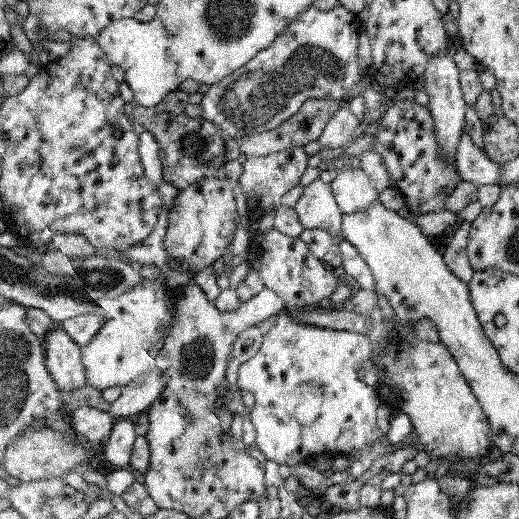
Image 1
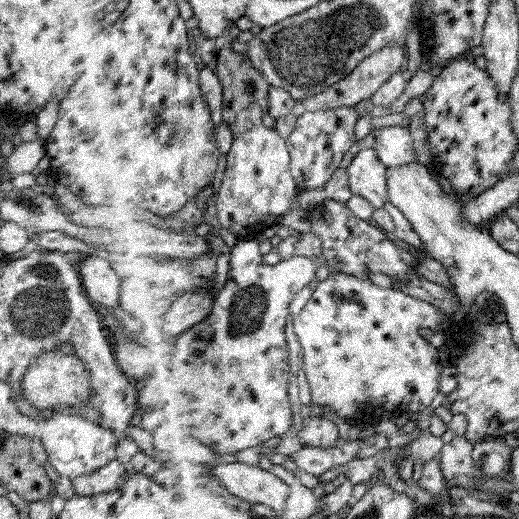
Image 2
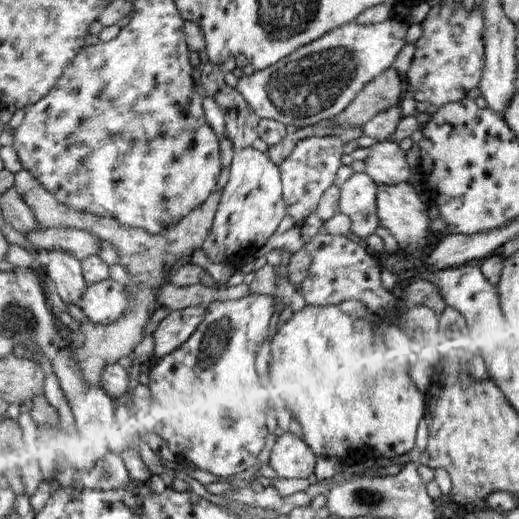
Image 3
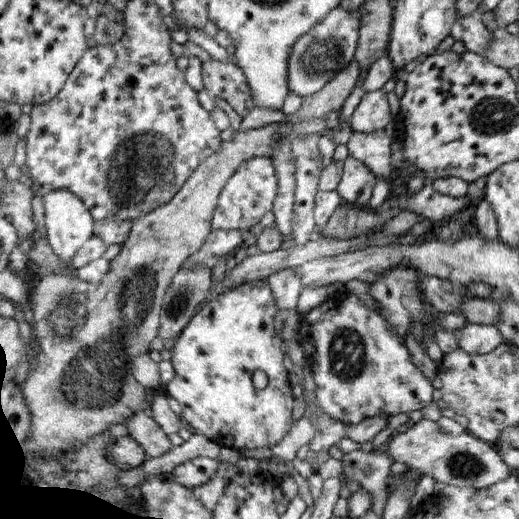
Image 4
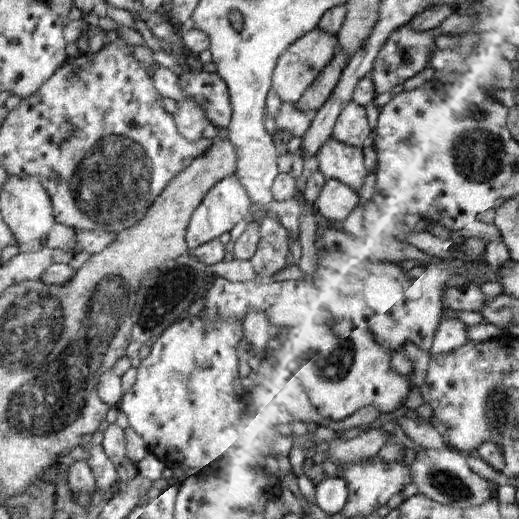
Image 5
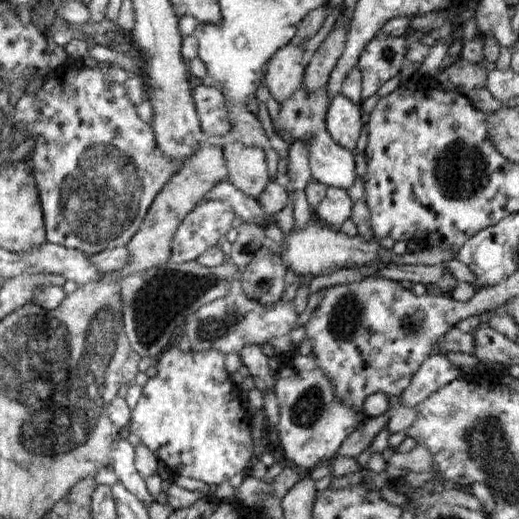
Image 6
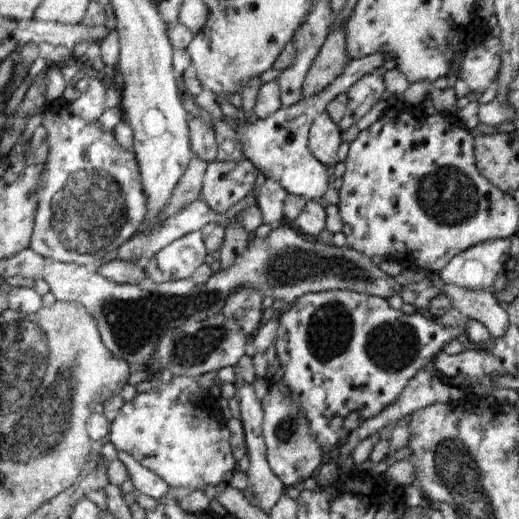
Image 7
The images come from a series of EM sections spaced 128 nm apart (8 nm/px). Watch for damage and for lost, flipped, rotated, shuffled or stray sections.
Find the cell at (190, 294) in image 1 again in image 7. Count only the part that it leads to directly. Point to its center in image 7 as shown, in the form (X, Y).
(175, 431)

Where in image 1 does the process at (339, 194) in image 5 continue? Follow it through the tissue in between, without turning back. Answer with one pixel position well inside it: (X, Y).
(317, 209)

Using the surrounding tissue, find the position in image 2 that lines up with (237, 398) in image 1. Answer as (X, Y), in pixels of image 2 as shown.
(292, 346)

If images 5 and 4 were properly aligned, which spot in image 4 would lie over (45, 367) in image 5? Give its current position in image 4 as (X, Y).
(77, 350)

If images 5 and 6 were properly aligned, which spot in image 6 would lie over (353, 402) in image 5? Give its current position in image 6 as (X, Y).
(333, 443)

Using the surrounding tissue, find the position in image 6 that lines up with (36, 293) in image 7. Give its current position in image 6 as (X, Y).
(47, 286)

